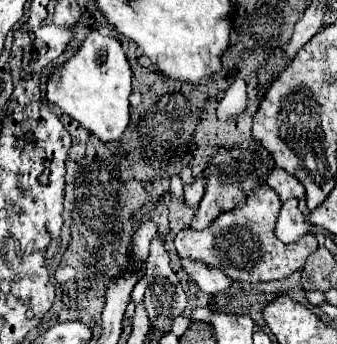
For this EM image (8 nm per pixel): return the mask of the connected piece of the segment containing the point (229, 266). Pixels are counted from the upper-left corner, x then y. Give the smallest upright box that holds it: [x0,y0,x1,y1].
[174,186,318,282]

